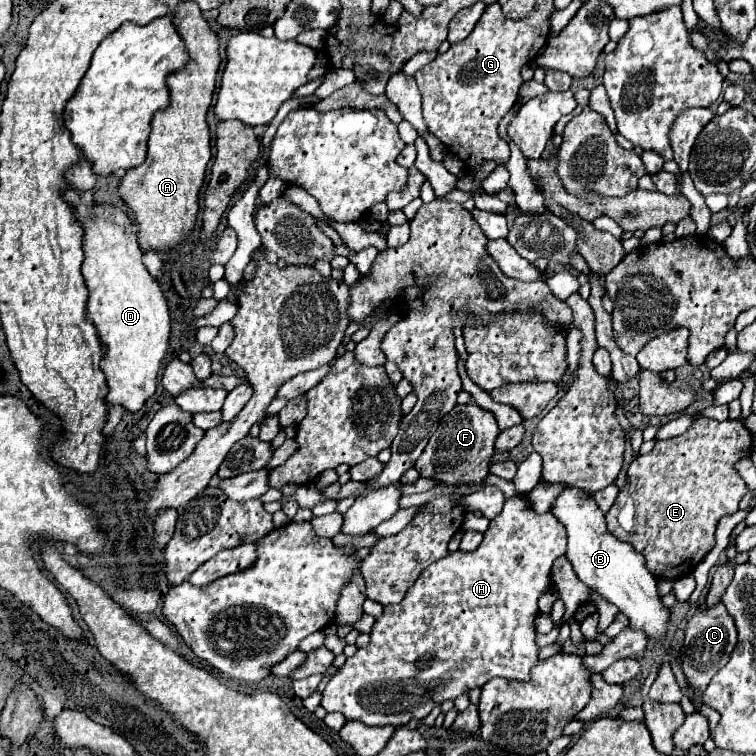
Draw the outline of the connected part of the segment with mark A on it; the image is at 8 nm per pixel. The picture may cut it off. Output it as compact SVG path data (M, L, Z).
M180 1L172 23L186 45L190 61L182 69L168 75L170 103L152 117L148 157L142 165L126 171L118 187L118 195L134 211L142 249L152 247L156 251L164 251L168 245L178 245L178 241L182 241L194 229L198 191L204 181L206 163L210 161L206 111L212 101L216 71L220 67L218 35L202 19L202 11L196 3Z

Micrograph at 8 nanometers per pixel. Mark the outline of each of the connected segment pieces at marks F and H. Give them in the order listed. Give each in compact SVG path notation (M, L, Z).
M476 403L456 405L448 415L440 419L436 433L430 437L426 449L422 451L422 457L414 467L420 477L434 479L442 485L466 485L468 489L462 495L476 493L488 475L498 433L498 423L490 411L484 411Z
M512 497L504 503L502 513L490 521L488 531L484 533L484 539L480 543L480 547L472 553L464 553L464 551L456 551L456 553L448 553L444 559L434 561L422 575L420 581L412 587L412 593L408 593L408 597L404 597L404 601L394 603L394 605L386 605L382 615L374 621L372 631L370 631L370 643L366 647L360 647L352 657L346 659L346 663L338 669L338 673L328 681L324 693L322 693L322 707L332 713L338 711L342 713L346 719L356 719L362 721L366 725L392 725L392 727L400 727L406 725L412 719L424 719L434 705L440 705L446 699L456 699L458 695L474 689L474 687L482 687L486 685L490 679L494 677L502 677L506 681L526 681L528 679L528 671L538 663L538 645L534 643L534 619L538 617L538 597L542 593L546 593L552 587L552 579L550 579L550 569L552 563L564 555L566 549L566 529L564 525L560 525L560 521L556 521L550 513L538 515L534 513L530 501L526 497Z

